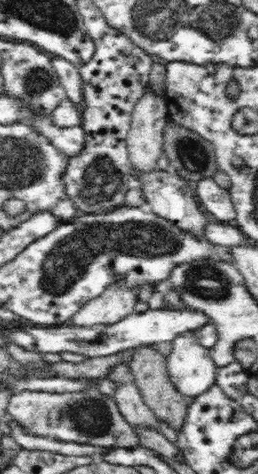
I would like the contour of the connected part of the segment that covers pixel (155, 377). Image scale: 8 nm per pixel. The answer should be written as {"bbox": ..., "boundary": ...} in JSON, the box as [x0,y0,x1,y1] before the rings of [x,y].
{"bbox":[129,345,189,431],"boundary":[[[144,345],[135,350],[131,350],[129,356],[129,363],[133,370],[135,383],[137,383],[143,399],[156,412],[156,415],[160,419],[164,418],[168,420],[173,425],[173,428],[178,431],[181,428],[181,424],[183,424],[189,405],[186,402],[187,397],[171,381],[167,367],[167,355],[164,352],[163,346]]]}

